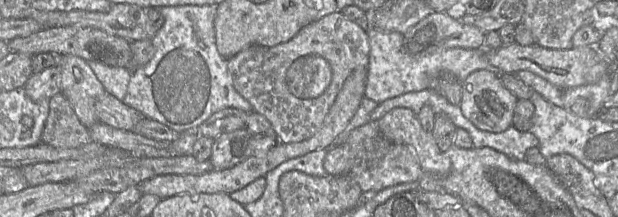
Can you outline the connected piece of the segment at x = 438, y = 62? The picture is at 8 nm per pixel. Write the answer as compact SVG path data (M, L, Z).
M366 30L366 32L368 33L370 54L365 98L377 103L405 93L430 88L434 79L438 78L443 72L452 73L461 83L477 70L489 70L500 75L500 72L488 61L484 48L443 48L432 54L411 56L403 52L403 34L396 31L378 30Z

